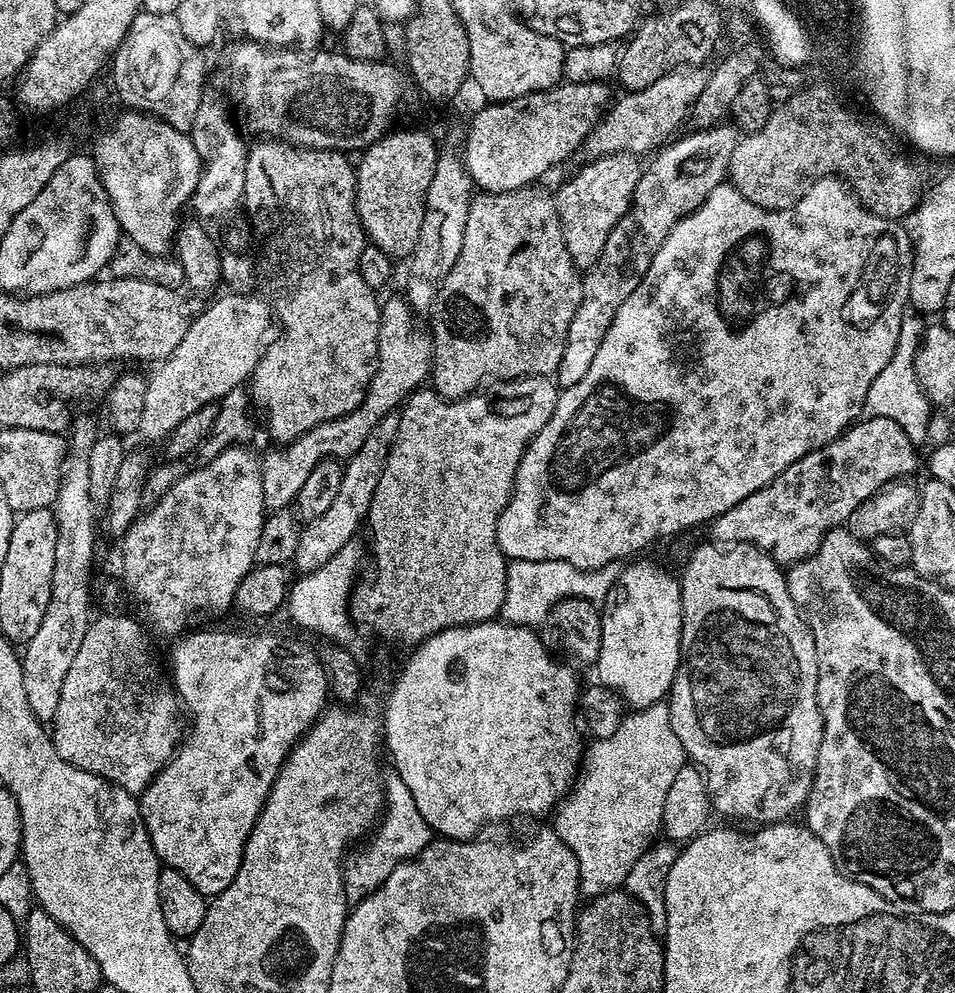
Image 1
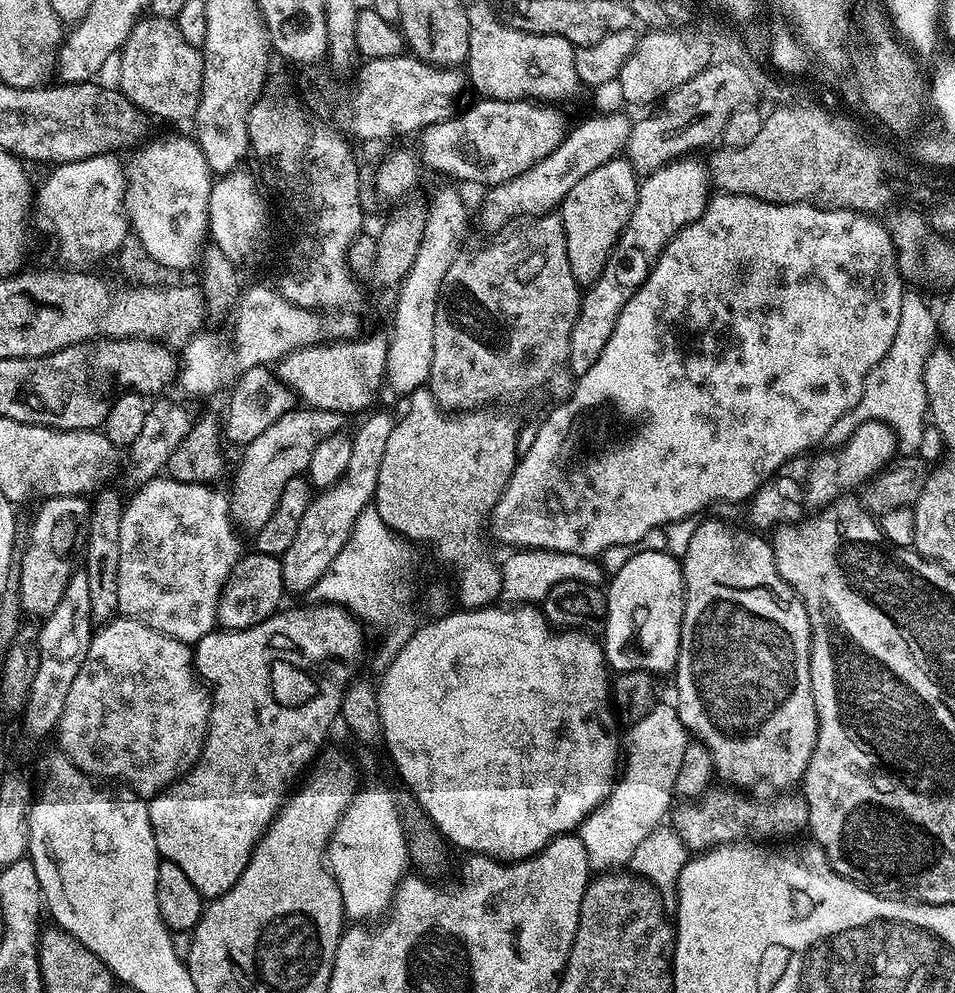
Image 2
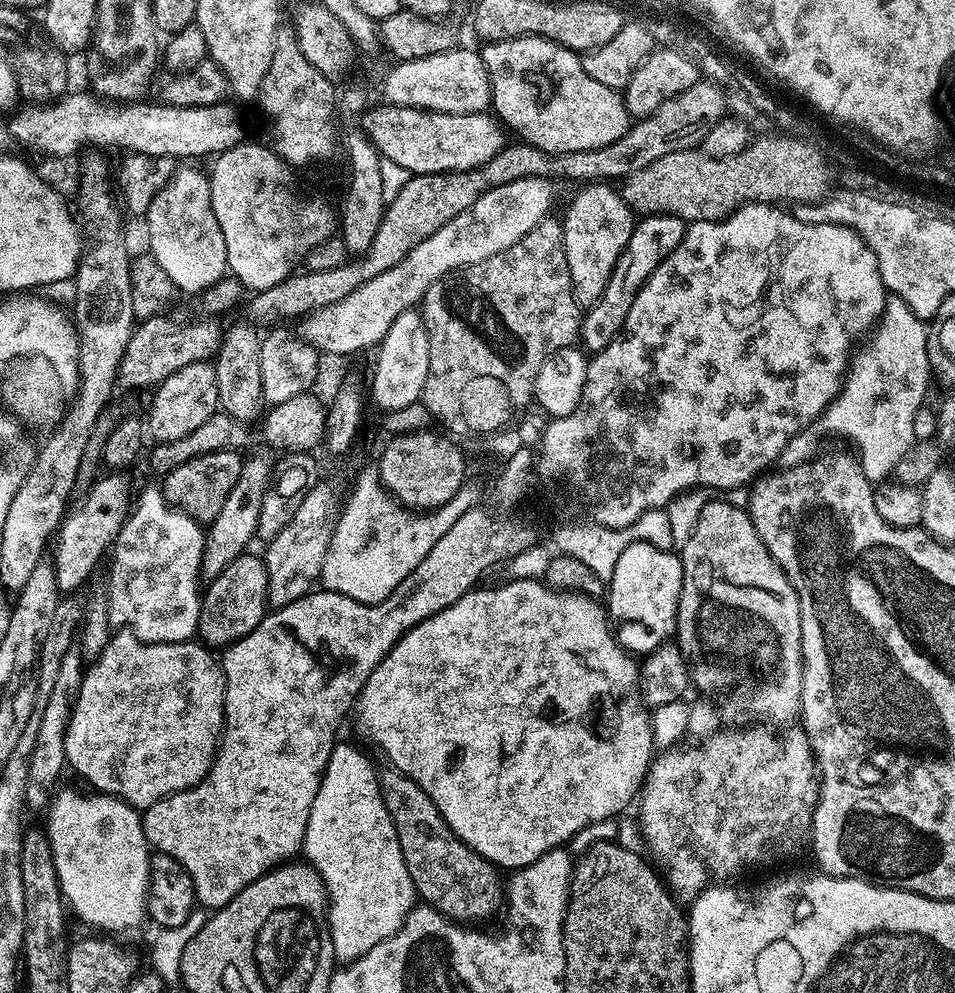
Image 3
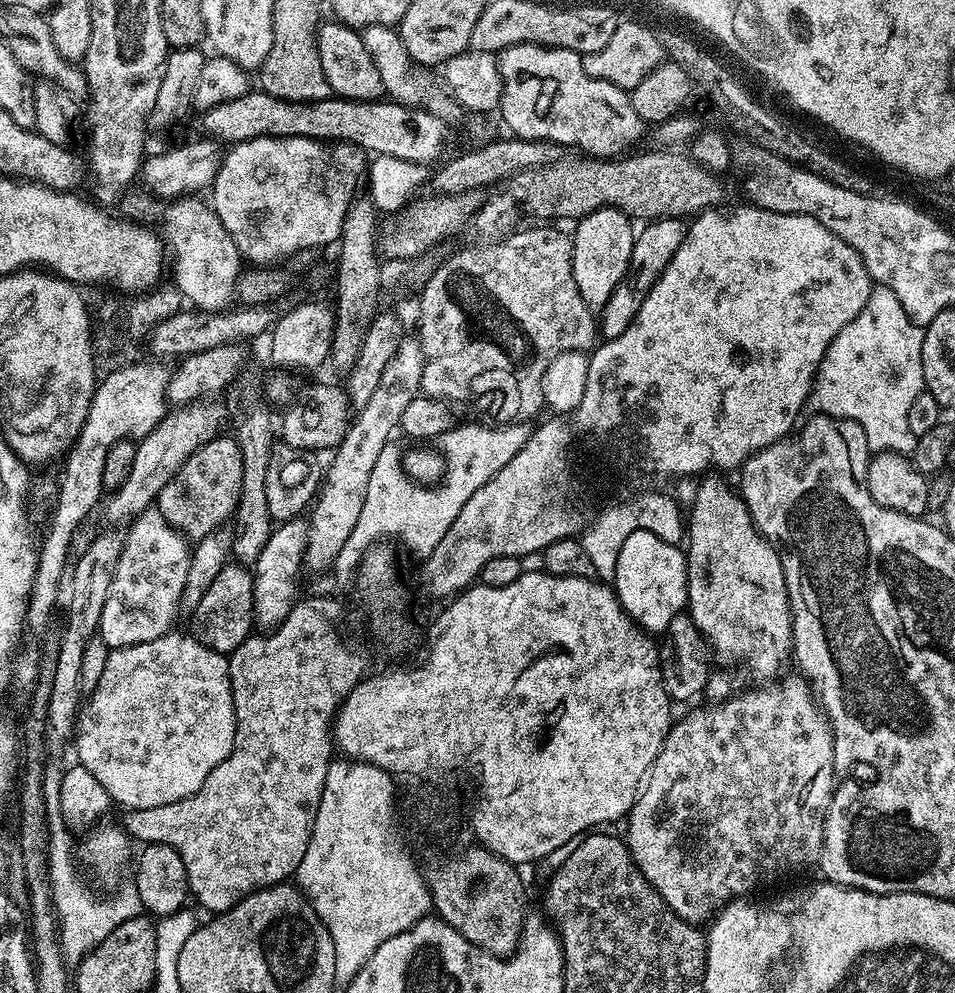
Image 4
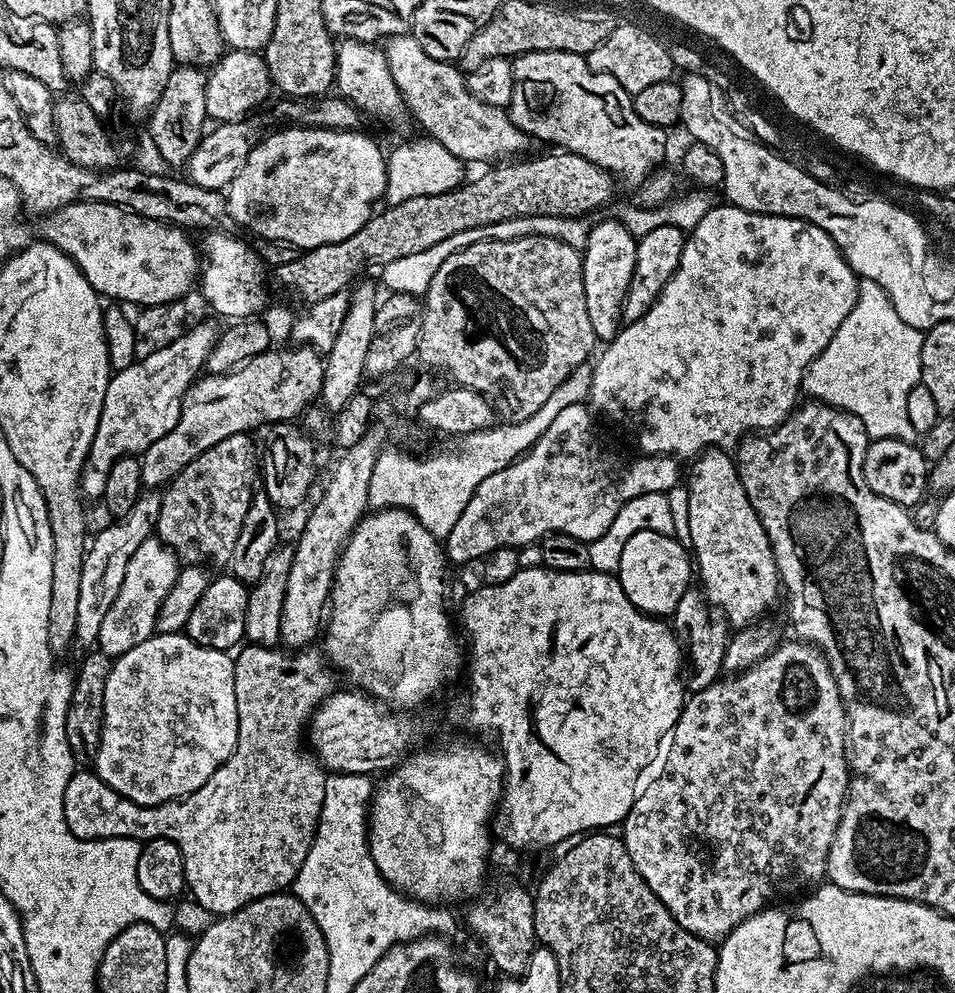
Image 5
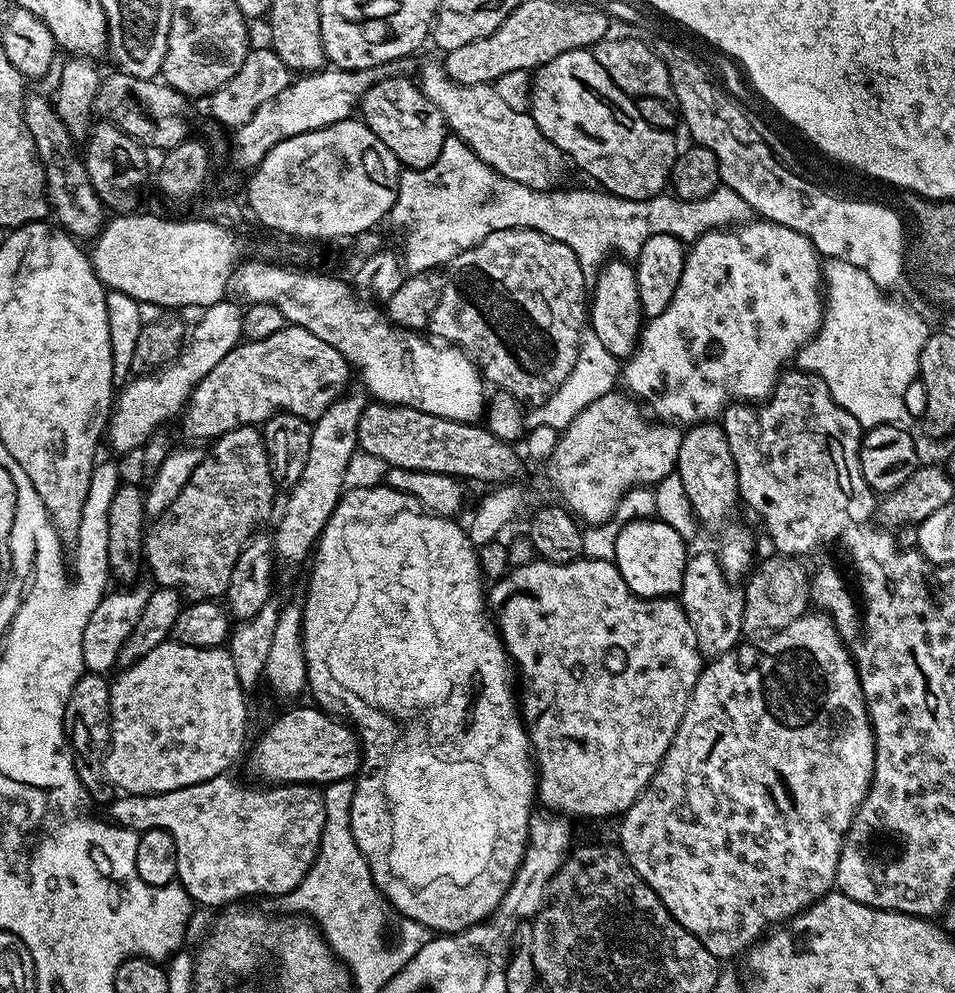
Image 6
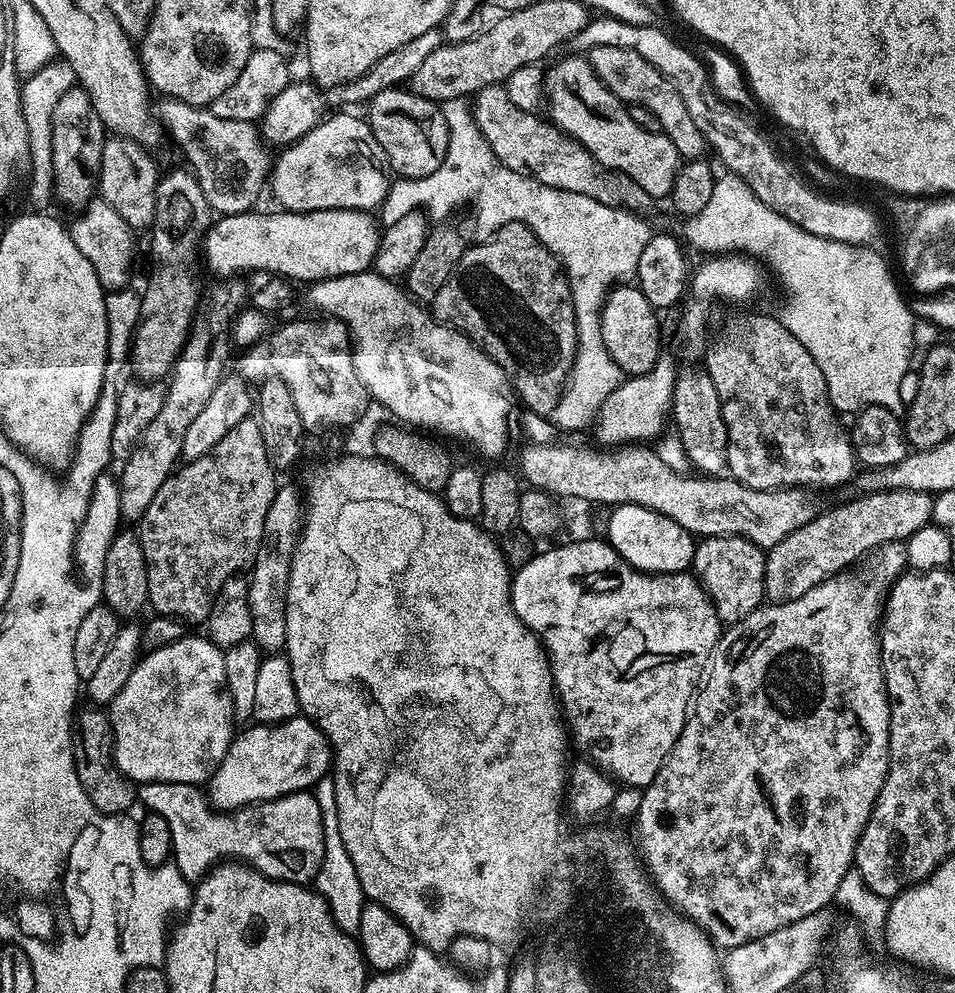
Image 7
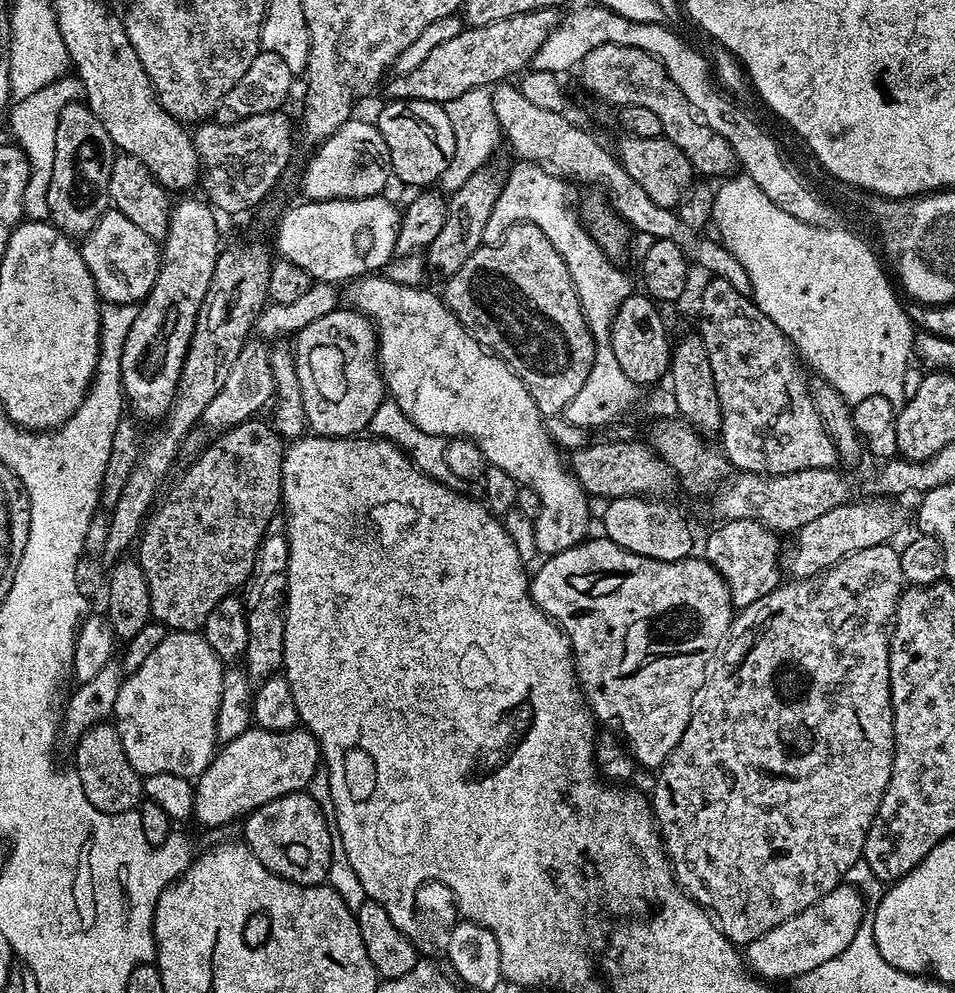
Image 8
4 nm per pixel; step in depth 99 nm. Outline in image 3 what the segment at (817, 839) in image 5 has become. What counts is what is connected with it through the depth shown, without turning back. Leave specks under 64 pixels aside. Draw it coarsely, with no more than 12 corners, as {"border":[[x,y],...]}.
{"border":[[796,730],[651,763],[639,830],[688,902],[809,839]]}

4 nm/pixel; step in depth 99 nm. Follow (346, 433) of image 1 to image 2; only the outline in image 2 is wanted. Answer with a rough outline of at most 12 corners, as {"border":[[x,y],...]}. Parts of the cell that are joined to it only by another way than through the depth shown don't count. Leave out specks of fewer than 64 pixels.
{"border":[[296,406],[243,445],[230,491],[241,533],[266,526],[339,412]]}

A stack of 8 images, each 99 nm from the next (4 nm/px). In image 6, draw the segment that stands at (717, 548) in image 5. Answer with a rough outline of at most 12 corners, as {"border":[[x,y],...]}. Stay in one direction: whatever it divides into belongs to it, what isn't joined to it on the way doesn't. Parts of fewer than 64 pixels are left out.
{"border":[[691,425],[675,475],[720,539],[729,578],[753,571],[752,532],[723,427]]}

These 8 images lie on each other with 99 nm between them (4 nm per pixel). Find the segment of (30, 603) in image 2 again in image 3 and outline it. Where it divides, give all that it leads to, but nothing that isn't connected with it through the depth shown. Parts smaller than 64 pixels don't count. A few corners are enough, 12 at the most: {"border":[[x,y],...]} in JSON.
{"border":[[104,476],[55,531],[50,559],[68,594],[89,583],[130,511]]}

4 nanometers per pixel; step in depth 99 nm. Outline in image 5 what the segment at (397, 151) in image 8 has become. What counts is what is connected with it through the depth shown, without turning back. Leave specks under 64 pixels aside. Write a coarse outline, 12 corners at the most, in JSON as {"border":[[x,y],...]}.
{"border":[[341,39],[334,88],[365,117],[409,115],[383,47]]}

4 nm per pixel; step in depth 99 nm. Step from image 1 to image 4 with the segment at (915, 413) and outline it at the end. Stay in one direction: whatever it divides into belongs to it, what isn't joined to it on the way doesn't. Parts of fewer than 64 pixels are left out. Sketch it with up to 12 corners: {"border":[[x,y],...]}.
{"border":[[924,328],[837,334],[817,413],[862,426],[876,454],[911,454]]}

